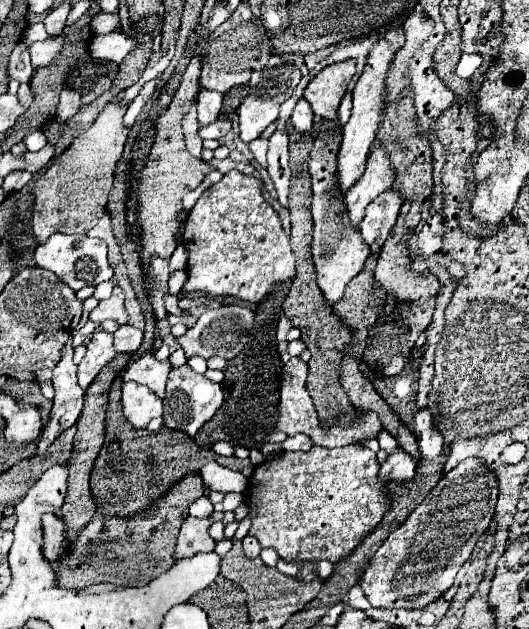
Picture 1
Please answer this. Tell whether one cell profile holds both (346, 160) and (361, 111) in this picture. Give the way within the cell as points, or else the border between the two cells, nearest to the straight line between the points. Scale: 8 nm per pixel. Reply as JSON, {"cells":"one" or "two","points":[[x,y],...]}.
{"cells":"one","points":[[351,153]]}

